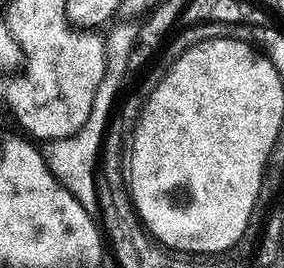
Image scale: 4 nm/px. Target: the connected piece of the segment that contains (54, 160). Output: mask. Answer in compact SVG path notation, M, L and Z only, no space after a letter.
M128 19L121 20L108 29L110 30L108 35L105 34L103 38L105 63L103 77L98 83L97 92L94 93L90 116L78 133L74 133L68 138L51 140L43 148L44 159L47 161L52 175L79 201L84 209L92 214L97 212L96 184L98 181L90 181L90 169L78 169L76 171L76 155L92 155L92 153L100 152L100 148L103 146L104 133L107 130L107 123L111 118L118 97L116 93L130 71L127 67L128 58L130 58L131 51L138 42L139 29L140 25L137 22Z

